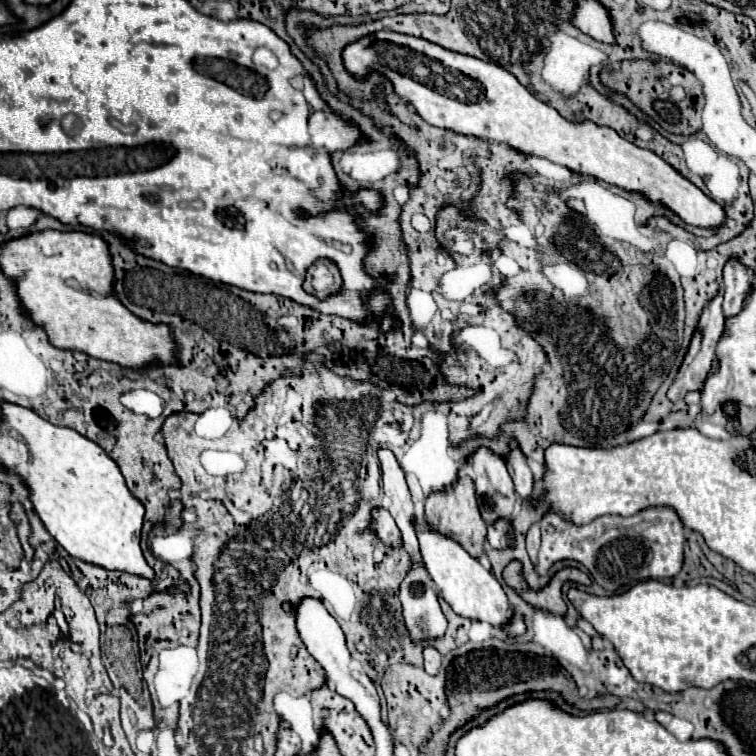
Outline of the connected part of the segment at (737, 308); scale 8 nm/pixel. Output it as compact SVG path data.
M731 256L725 266L723 266L723 282L725 282L725 300L723 300L723 316L725 320L731 318L733 314L739 314L741 312L741 306L743 306L743 298L749 290L749 278L751 278L751 272L743 262L741 258L737 256Z

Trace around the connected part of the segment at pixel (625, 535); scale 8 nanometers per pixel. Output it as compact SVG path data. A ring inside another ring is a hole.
M647 508L629 518L599 516L587 526L573 526L573 524L565 522L563 518L559 518L557 514L547 512L541 518L539 526L541 526L541 548L539 548L539 564L537 564L539 574L545 574L553 562L571 558L571 560L581 562L591 572L591 576L595 578L595 582L599 586L607 588L609 592L619 592L619 590L629 588L641 580L673 578L681 570L681 564L683 564L683 542L685 542L683 524L671 508Z

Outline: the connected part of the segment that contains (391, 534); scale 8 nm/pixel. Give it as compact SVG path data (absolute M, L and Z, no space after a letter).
M377 506L371 510L371 520L369 520L369 530L385 544L391 548L401 548L401 532L397 530L397 524L389 510Z

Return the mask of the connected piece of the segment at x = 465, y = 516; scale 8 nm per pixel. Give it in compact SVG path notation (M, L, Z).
M459 474L457 482L449 490L437 490L427 496L425 500L425 518L429 520L429 526L445 536L451 536L457 540L471 556L479 558L483 554L483 542L485 542L485 522L481 518L477 498L475 498L475 484L469 476Z

